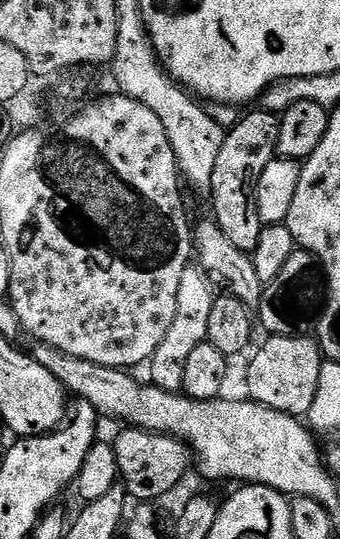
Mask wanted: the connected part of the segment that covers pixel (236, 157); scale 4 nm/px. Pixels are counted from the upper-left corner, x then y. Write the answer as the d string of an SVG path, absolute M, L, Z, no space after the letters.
M260 108L254 110L254 114L249 114L246 118L244 115L237 125L226 133L223 148L219 148L219 156L215 159L215 174L211 180L214 214L212 217L223 232L223 236L227 236L227 240L231 240L231 244L235 244L235 248L246 252L252 252L255 244L259 244L262 228L259 212L255 208L255 196L252 194L255 185L254 176L261 174L263 168L267 168L267 164L271 164L271 160L277 154L277 137L279 136L278 115L268 114L266 110Z

